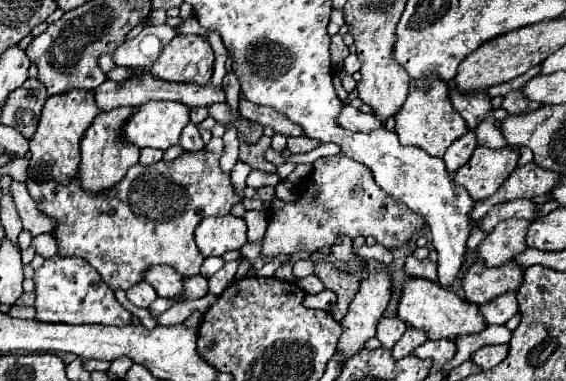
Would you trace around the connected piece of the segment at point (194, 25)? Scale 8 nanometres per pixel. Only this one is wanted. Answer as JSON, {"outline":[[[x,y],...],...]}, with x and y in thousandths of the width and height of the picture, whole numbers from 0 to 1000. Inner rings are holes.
{"outline":[[[336,47],[336,52],[325,52],[325,63],[314,73],[314,84],[318,89],[350,89],[350,94],[367,94],[367,79],[364,73],[357,73],[353,63],[350,63],[350,52],[346,47]]]}

